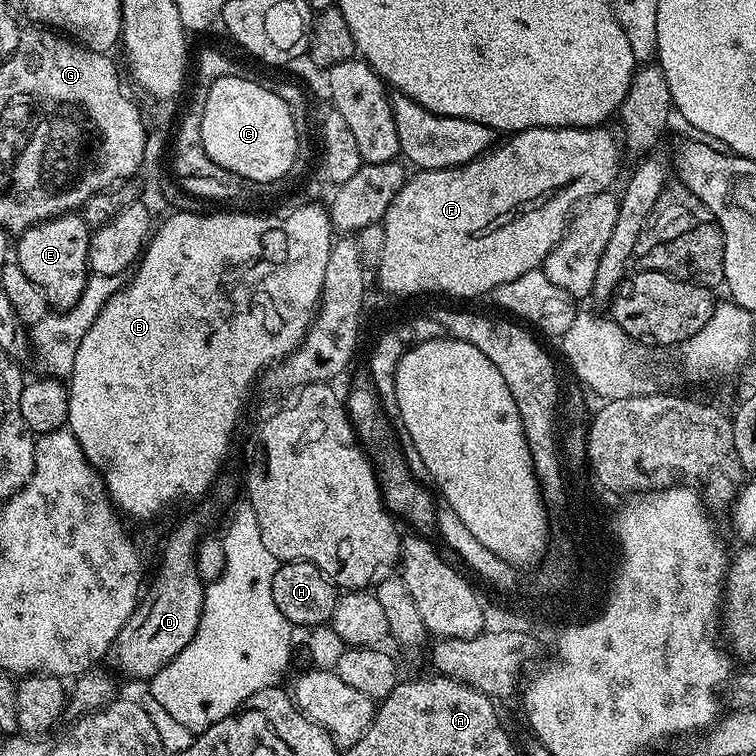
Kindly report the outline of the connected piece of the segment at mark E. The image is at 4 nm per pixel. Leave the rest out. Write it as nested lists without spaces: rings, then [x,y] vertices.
[[[80,214],[56,216],[52,220],[36,224],[32,228],[27,228],[25,232],[19,233],[17,240],[20,241],[17,244],[15,241],[14,244],[14,263],[22,266],[22,274],[26,274],[26,278],[30,278],[30,282],[34,282],[34,286],[38,286],[38,290],[42,290],[49,309],[63,310],[74,306],[74,302],[78,302],[78,298],[82,298],[82,290],[90,275],[88,247],[91,237],[92,232],[86,226],[83,215]]]

